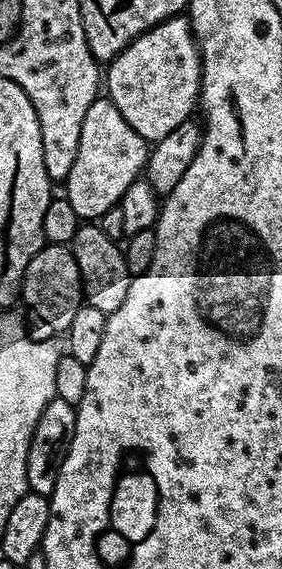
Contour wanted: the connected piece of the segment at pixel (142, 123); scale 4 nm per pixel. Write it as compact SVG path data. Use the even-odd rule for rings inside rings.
M185 16L170 17L133 41L122 54L109 62L104 73L104 89L110 101L128 119L147 143L164 139L176 127L191 120L190 112L200 101L202 54Z

